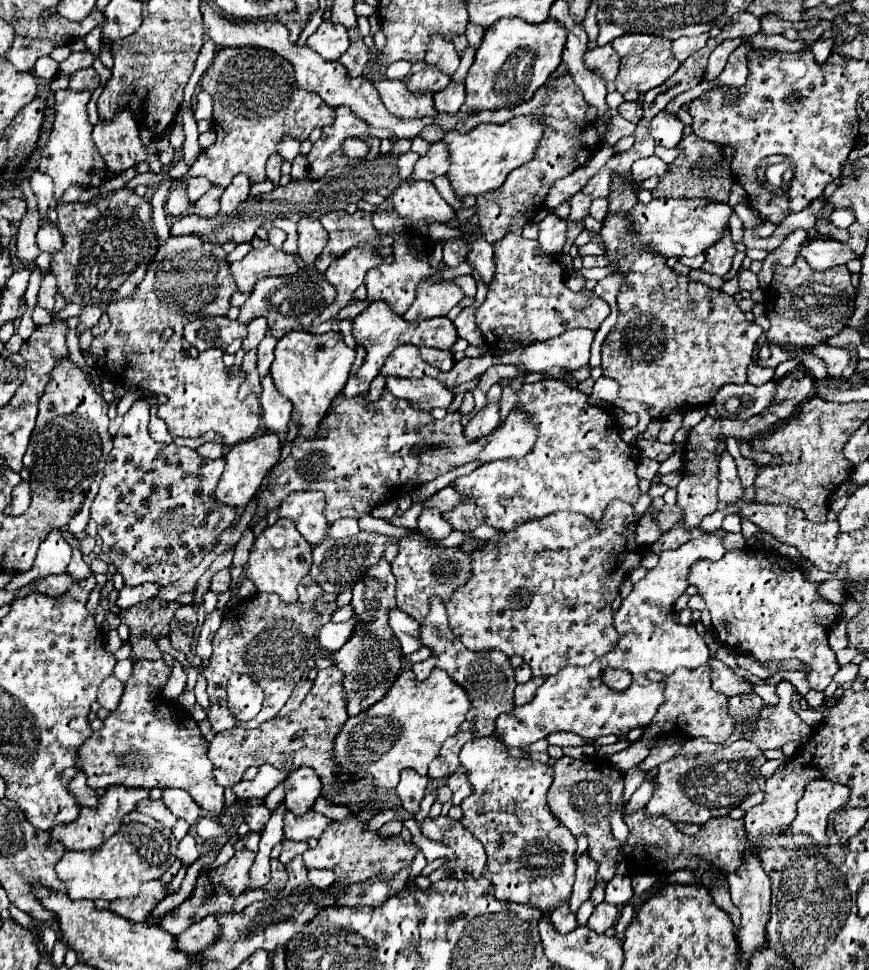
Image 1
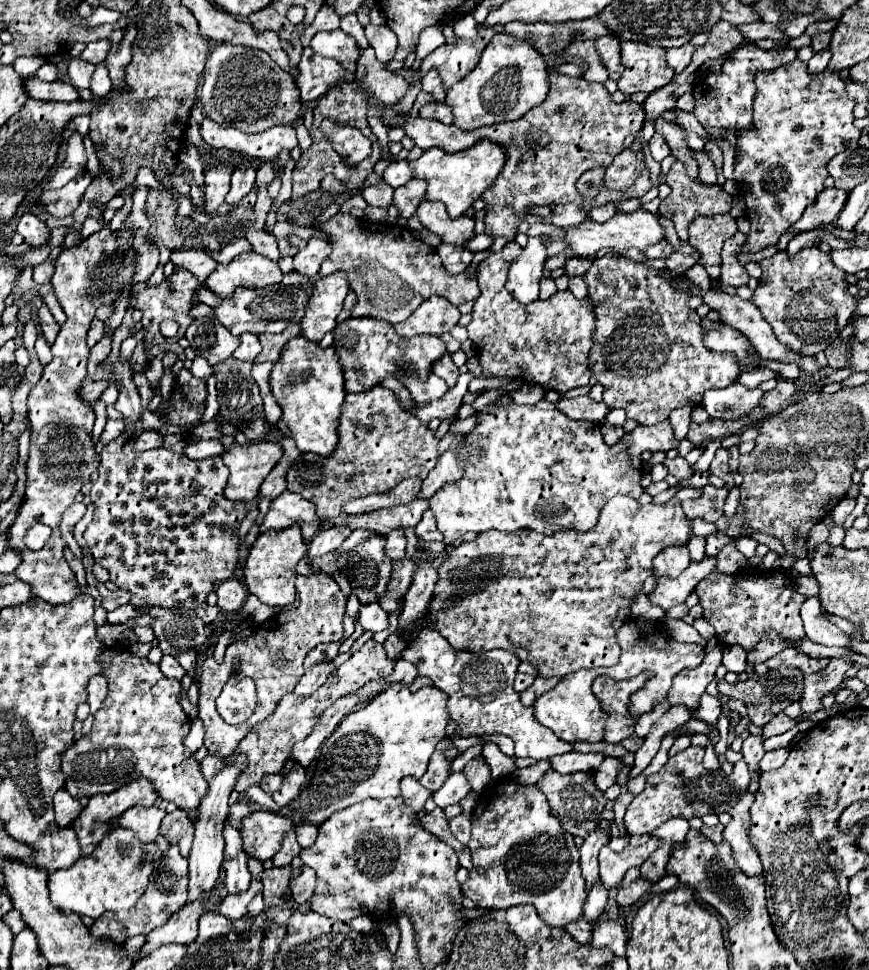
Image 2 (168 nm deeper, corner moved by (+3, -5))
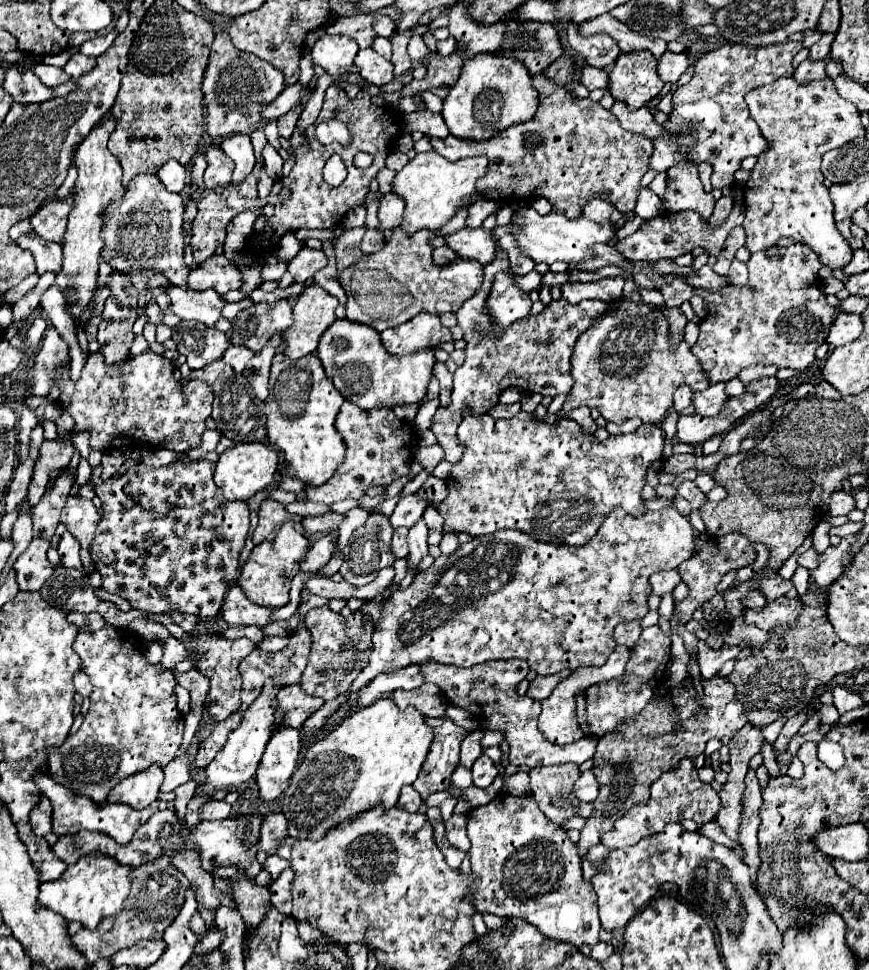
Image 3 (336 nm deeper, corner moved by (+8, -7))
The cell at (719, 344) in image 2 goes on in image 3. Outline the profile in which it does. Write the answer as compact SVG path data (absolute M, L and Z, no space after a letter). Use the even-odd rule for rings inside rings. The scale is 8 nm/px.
M807 245L771 247L751 255L747 261L749 279L745 287L727 285L721 291L695 289L695 295L707 299L709 315L701 321L701 333L691 347L701 361L711 383L727 383L741 369L755 363L773 363L777 367L807 369L815 361L815 349L827 339L837 309L831 307L821 291L817 271L819 257Z

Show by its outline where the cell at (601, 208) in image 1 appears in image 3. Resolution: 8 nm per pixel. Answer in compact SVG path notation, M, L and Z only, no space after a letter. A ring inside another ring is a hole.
M591 199L585 207L583 207L583 217L587 217L587 219L591 219L591 221L611 221L611 223L615 223L615 221L619 221L623 215L613 207L613 205L609 205L607 201L603 201L603 199Z

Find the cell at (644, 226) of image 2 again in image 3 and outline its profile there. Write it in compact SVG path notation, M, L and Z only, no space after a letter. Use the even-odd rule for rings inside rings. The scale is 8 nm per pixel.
M523 207L519 209L509 225L513 227L511 235L517 239L519 249L523 251L523 255L527 255L529 259L533 259L535 263L555 263L555 261L563 261L563 263L573 263L577 265L583 259L593 257L591 247L597 243L607 243L609 239L613 239L617 233L613 229L613 223L609 221L589 221L585 217L577 217L577 219L567 219L563 217L563 213L559 211L551 211L547 215L539 215L533 207Z

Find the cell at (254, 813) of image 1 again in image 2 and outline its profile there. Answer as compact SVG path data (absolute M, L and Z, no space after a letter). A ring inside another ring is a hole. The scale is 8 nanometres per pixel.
M234 803L234 805L230 807L228 819L232 819L232 825L234 825L236 829L242 829L242 827L240 827L240 825L242 825L242 819L248 817L250 813L252 813L252 807L250 807L248 803Z

